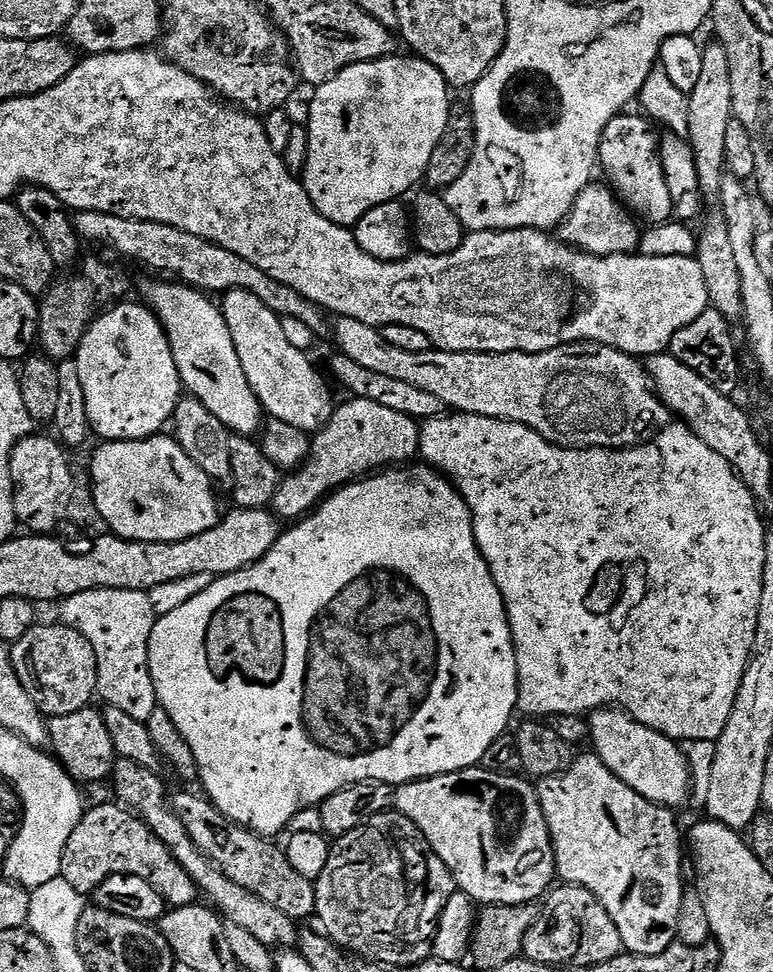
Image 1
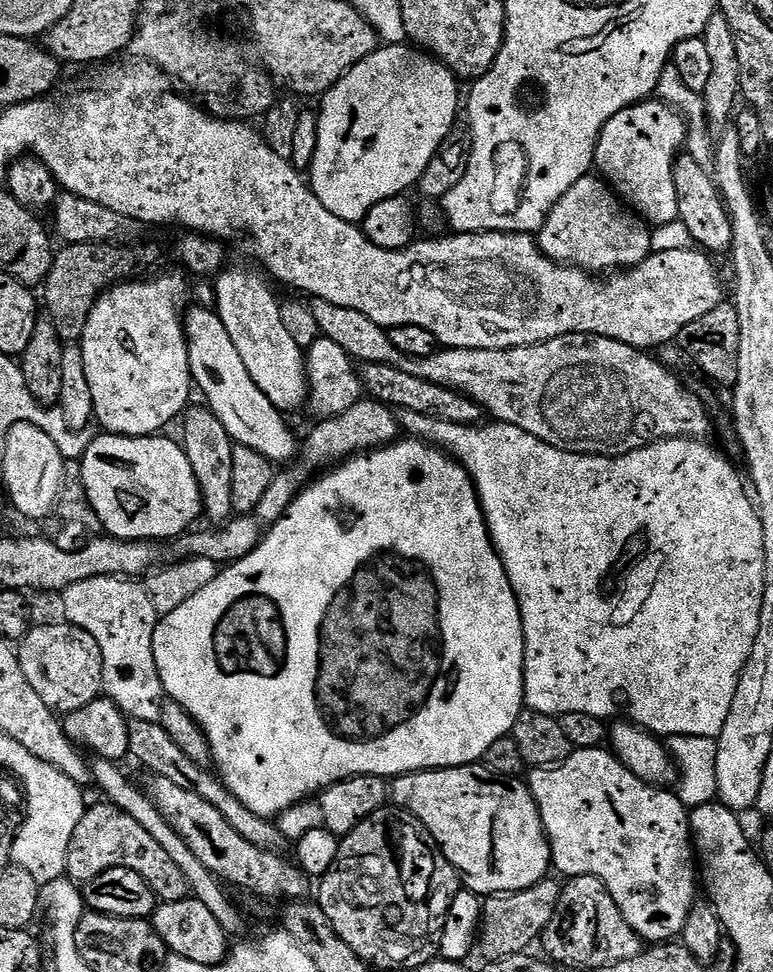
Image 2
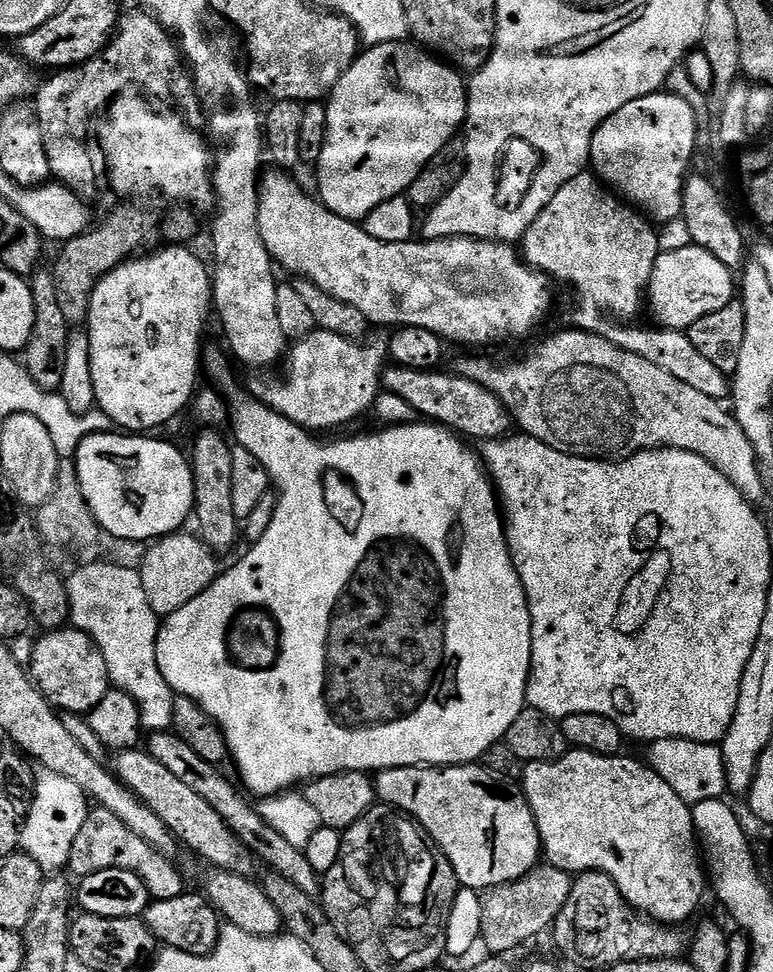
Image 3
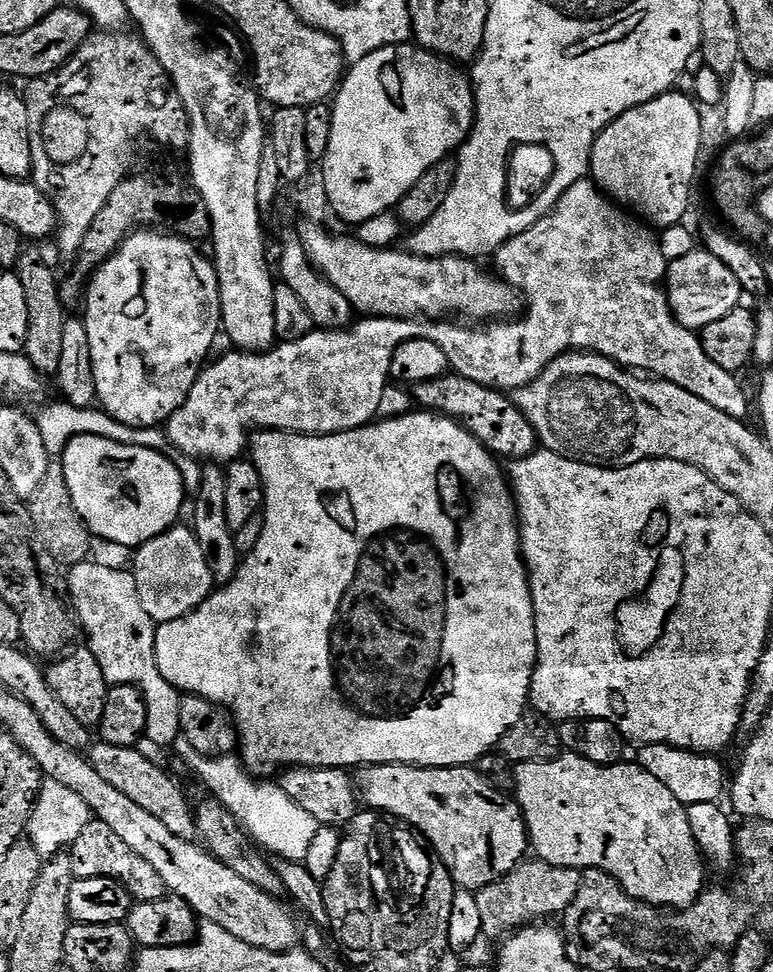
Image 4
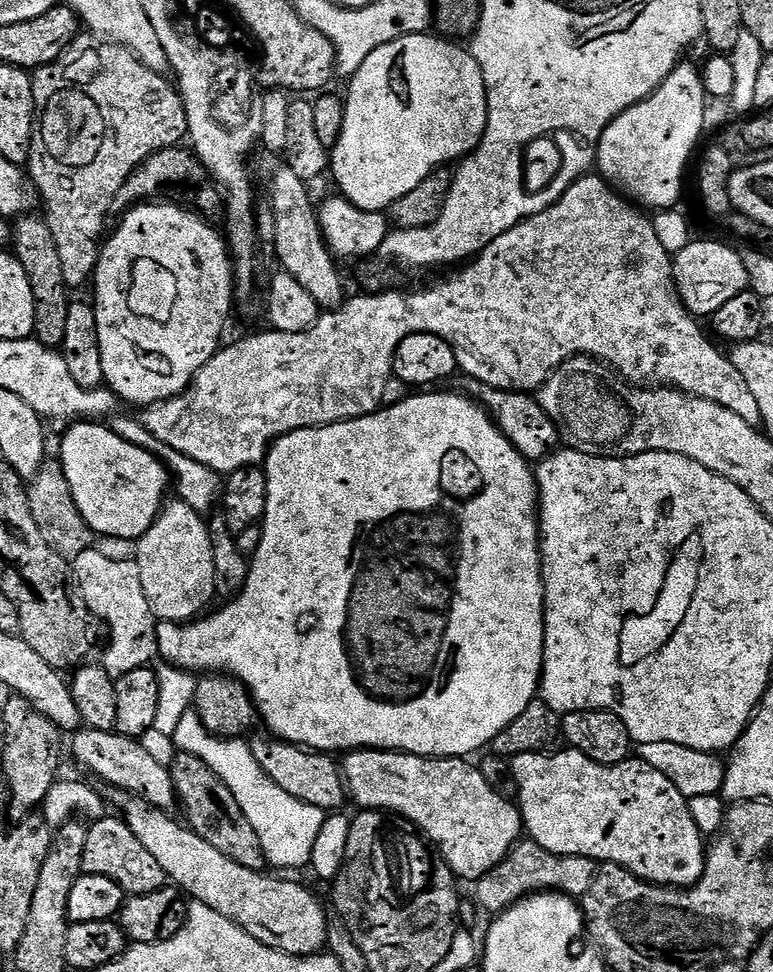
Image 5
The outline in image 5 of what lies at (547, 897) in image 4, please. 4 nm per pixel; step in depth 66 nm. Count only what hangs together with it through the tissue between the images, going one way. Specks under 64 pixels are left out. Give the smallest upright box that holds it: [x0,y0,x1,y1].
[475,838,597,914]

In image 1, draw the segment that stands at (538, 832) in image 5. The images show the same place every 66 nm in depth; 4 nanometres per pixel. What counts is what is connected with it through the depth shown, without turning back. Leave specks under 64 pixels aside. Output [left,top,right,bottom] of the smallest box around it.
[536,754,686,956]

